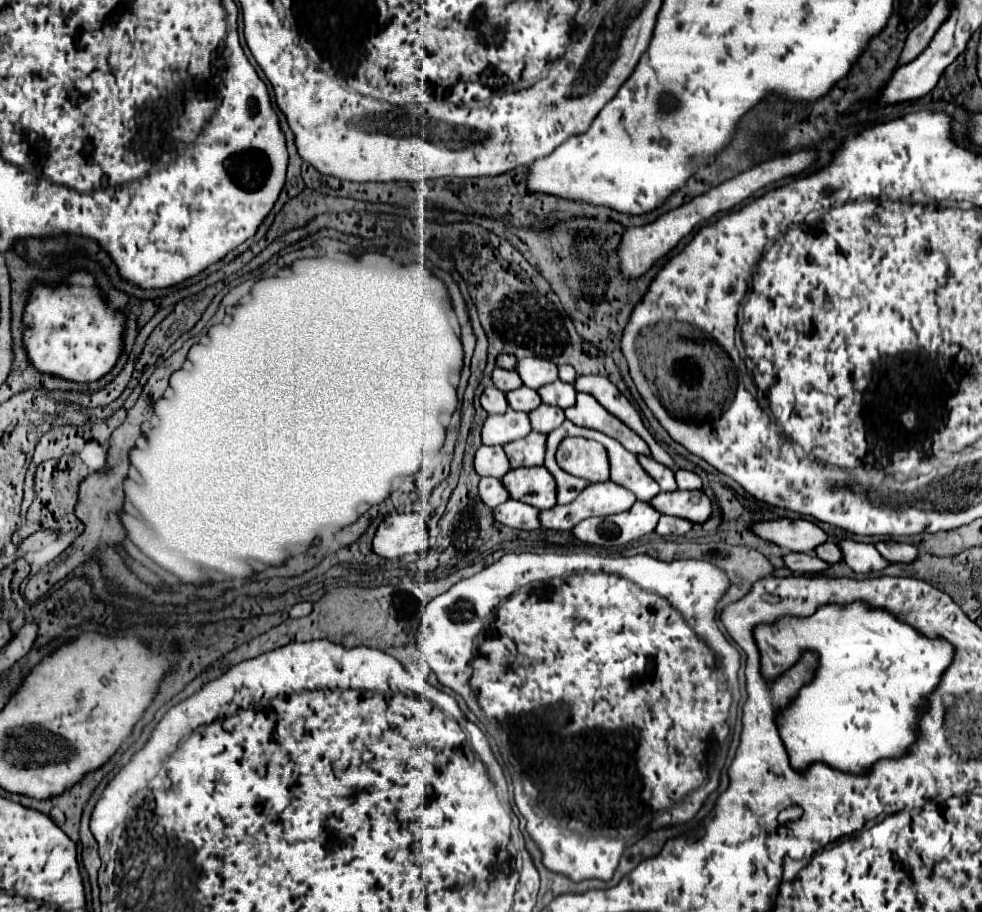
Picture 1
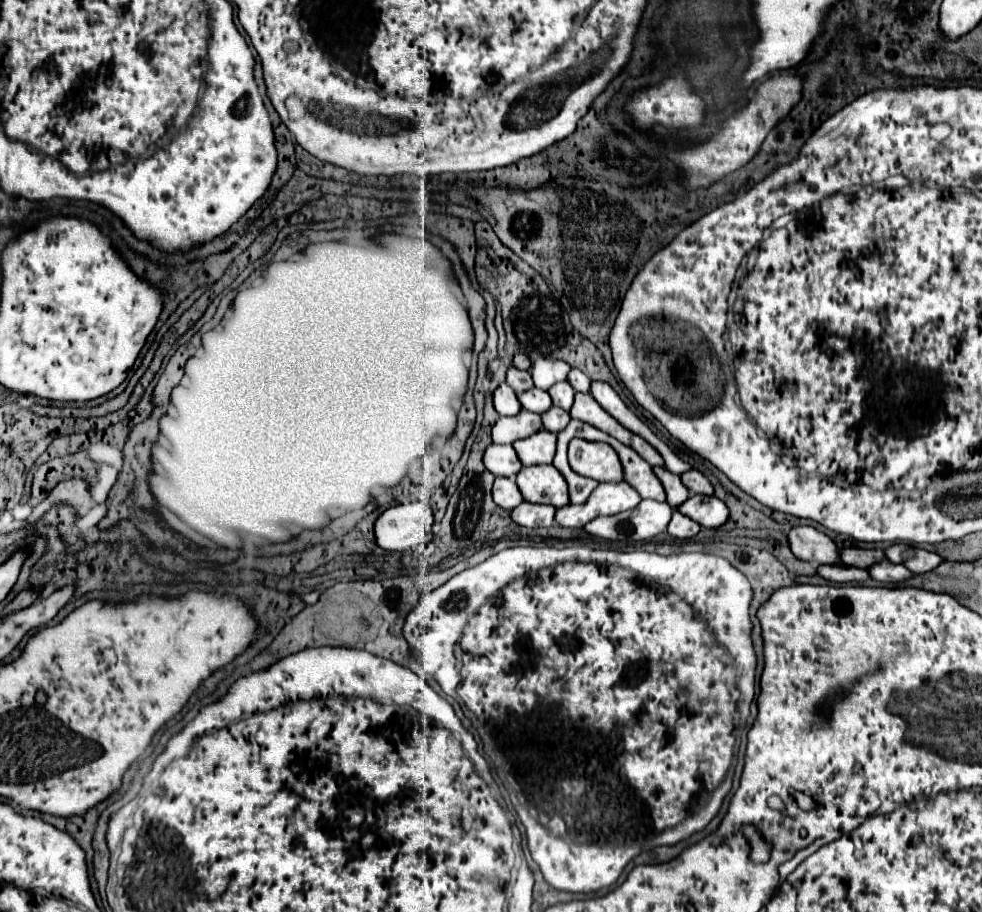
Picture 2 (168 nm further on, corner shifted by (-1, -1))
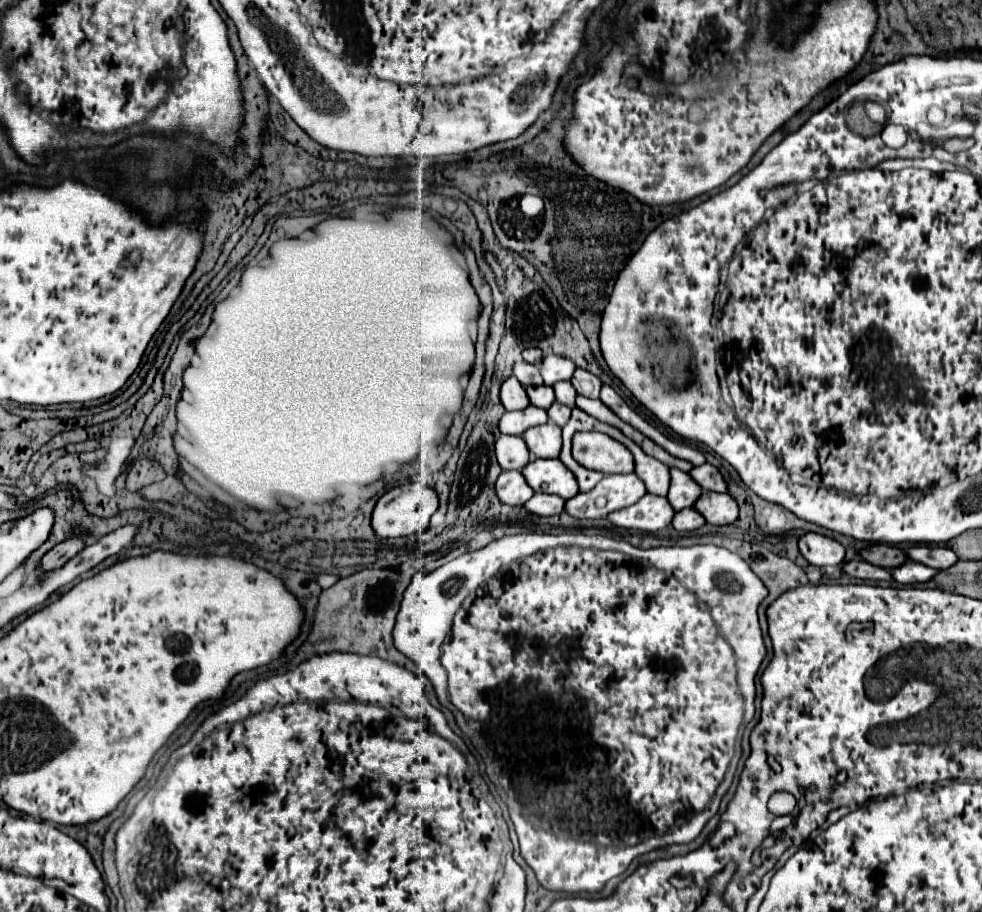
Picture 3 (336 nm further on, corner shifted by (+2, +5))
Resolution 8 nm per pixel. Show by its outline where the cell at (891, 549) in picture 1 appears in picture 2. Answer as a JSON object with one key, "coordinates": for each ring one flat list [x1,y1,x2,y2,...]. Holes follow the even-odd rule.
{"coordinates":[[906,543,890,545,888,549,884,549,884,555,892,563,902,563,912,573,926,573,942,563,940,555,920,549,920,547,914,547,914,545,906,545]]}

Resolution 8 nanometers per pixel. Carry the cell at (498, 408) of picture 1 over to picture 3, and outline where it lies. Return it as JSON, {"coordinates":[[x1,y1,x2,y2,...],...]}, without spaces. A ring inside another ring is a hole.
{"coordinates":[[515,377,505,379,505,383,501,387,501,403,505,405,507,411,525,409,529,405,529,397,525,393,525,387]]}

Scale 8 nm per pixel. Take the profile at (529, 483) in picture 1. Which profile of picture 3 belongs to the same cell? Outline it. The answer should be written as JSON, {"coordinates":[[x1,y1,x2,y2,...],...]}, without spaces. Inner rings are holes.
{"coordinates":[[533,459,521,473,535,493,555,493,563,499,579,493,575,475,559,459]]}

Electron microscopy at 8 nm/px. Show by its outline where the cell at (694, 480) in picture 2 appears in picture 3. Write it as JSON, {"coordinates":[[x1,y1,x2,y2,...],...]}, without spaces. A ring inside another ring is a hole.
{"coordinates":[[705,463,699,467,693,467,689,471,689,475,705,489,705,491,717,491,717,493,727,493,727,483,723,479,723,475,719,473,717,467]]}

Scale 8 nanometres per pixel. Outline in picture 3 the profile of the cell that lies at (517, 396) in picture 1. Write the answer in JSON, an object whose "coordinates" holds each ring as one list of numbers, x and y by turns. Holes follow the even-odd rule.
{"coordinates":[[539,385,539,387,527,387,527,395,531,399,531,403,535,407,541,407,541,409,549,409,555,401,555,393,553,393,553,387,547,387,547,385]]}

